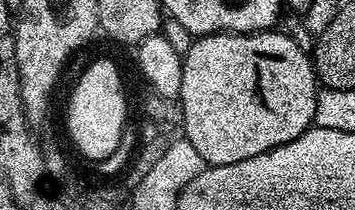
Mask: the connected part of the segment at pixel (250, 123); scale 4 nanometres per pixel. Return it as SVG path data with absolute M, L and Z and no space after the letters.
M271 29L258 34L206 34L194 40L181 63L183 88L179 103L184 118L183 134L209 166L251 160L251 156L295 140L314 125L317 72L312 57L284 32Z

